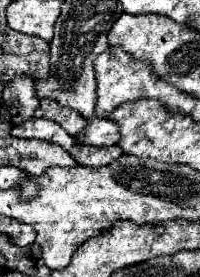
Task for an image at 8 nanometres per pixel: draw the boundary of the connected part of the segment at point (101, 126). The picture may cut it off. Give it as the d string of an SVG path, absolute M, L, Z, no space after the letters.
M94 117L88 121L88 127L76 135L76 141L82 145L92 145L92 147L110 147L116 145L118 141L118 125L112 125L106 119Z

